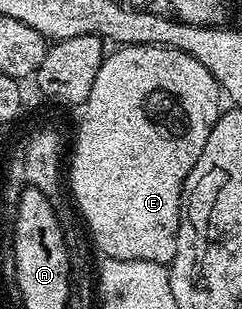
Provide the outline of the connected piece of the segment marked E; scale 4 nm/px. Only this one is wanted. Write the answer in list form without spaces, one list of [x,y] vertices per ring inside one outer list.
[[[118,46],[113,49],[115,52],[103,59],[100,70],[96,74],[96,82],[92,82],[92,94],[88,94],[86,103],[81,109],[82,121],[78,124],[78,137],[74,140],[74,153],[69,153],[68,166],[70,162],[70,188],[74,191],[74,200],[78,203],[78,208],[82,211],[82,216],[86,219],[86,224],[90,227],[90,232],[94,235],[94,240],[98,243],[98,248],[103,253],[103,257],[111,260],[147,260],[148,262],[156,262],[157,264],[169,265],[176,254],[176,242],[178,241],[178,223],[180,222],[180,214],[182,213],[182,184],[188,178],[188,174],[192,170],[192,166],[196,166],[196,158],[200,158],[200,150],[204,150],[204,142],[208,142],[208,134],[212,130],[212,126],[217,122],[220,115],[220,107],[218,108],[218,96],[220,97],[220,89],[216,78],[204,66],[200,66],[200,62],[196,62],[196,58],[192,58],[192,54],[184,54],[180,50],[172,50],[164,46]]]

